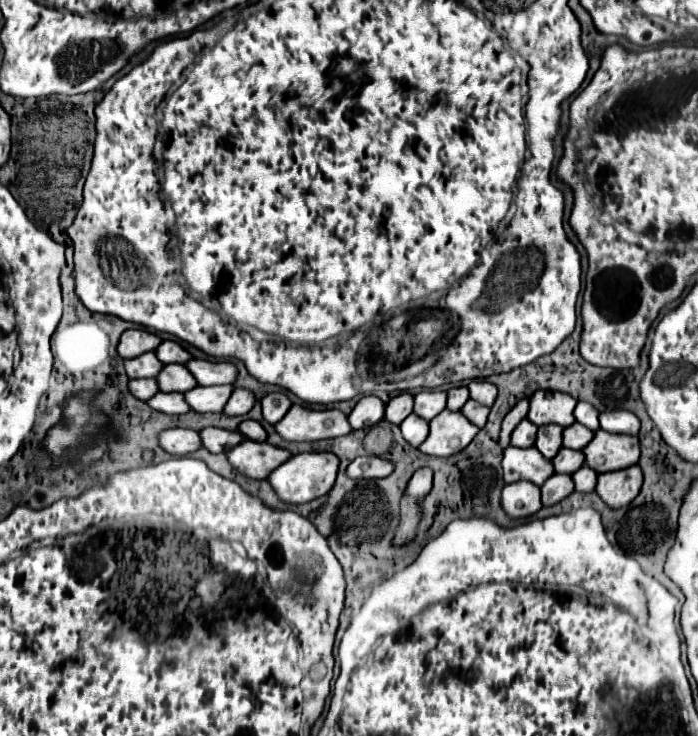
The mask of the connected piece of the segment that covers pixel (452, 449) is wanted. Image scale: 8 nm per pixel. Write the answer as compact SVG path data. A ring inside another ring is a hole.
M445 408L431 420L431 432L419 450L429 456L453 456L461 452L477 432L479 428L471 424L461 412Z

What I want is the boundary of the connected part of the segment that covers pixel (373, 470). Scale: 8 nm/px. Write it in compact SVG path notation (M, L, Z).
M361 456L349 464L347 474L351 478L385 478L393 470L395 470L395 464L391 460L377 458L377 456Z

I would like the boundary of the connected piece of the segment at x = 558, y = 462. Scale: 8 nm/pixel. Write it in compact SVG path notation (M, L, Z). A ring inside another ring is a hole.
M561 448L557 452L557 456L553 458L553 466L555 472L563 472L563 474L573 474L575 470L579 470L585 464L583 452L581 450L569 450L569 448Z

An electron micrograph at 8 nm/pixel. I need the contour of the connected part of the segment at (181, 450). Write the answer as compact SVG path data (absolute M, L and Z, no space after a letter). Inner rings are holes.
M171 428L171 430L161 432L159 444L165 452L175 454L175 456L187 456L191 452L197 452L203 446L199 432L185 430L185 428Z

